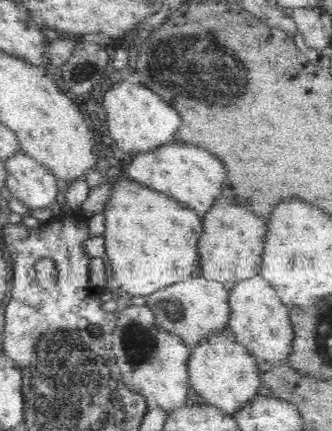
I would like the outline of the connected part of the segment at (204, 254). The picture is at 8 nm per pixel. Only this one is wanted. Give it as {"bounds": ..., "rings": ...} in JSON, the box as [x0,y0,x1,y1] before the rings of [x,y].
{"bounds":[198,200,268,287],"rings":[[[218,200],[218,206],[202,217],[204,234],[200,238],[198,251],[203,277],[229,287],[236,282],[258,276],[268,234],[266,218],[240,206],[228,206],[224,200]]]}

